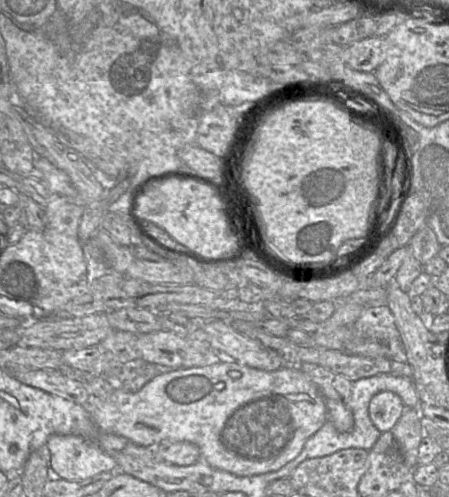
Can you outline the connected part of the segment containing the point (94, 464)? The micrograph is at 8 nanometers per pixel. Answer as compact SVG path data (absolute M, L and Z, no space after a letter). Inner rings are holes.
M53 435L45 446L50 452L50 469L62 480L81 481L118 469L116 460L95 441L80 436Z

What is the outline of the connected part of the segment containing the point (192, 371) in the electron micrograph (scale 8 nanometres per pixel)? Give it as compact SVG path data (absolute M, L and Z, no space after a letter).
M233 361L168 369L155 376L137 392L118 387L107 399L92 399L84 406L104 433L122 436L145 447L187 441L198 446L201 461L237 476L279 470L301 453L307 440L328 420L323 396L298 366L283 366L275 371L265 371Z

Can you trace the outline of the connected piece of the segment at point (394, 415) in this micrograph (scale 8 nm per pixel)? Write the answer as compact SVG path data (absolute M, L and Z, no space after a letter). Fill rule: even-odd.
M383 391L372 397L368 411L371 421L382 433L392 430L405 408L400 396L391 391Z

